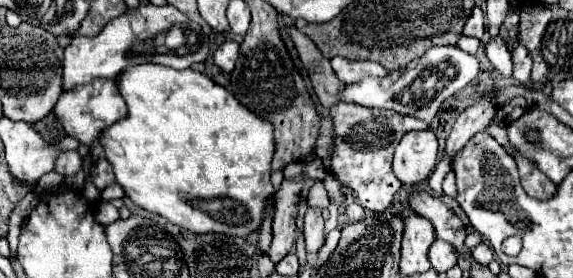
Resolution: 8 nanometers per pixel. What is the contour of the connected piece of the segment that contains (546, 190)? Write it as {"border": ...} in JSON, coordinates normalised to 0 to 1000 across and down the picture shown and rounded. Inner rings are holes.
{"border":[[[892,550],[892,558],[902,579],[909,665],[916,680],[916,694],[923,694],[934,716],[958,716],[972,687],[972,665],[962,644],[955,644],[941,608],[934,608],[927,594],[927,579],[920,579],[916,565],[906,565],[906,550]]]}

